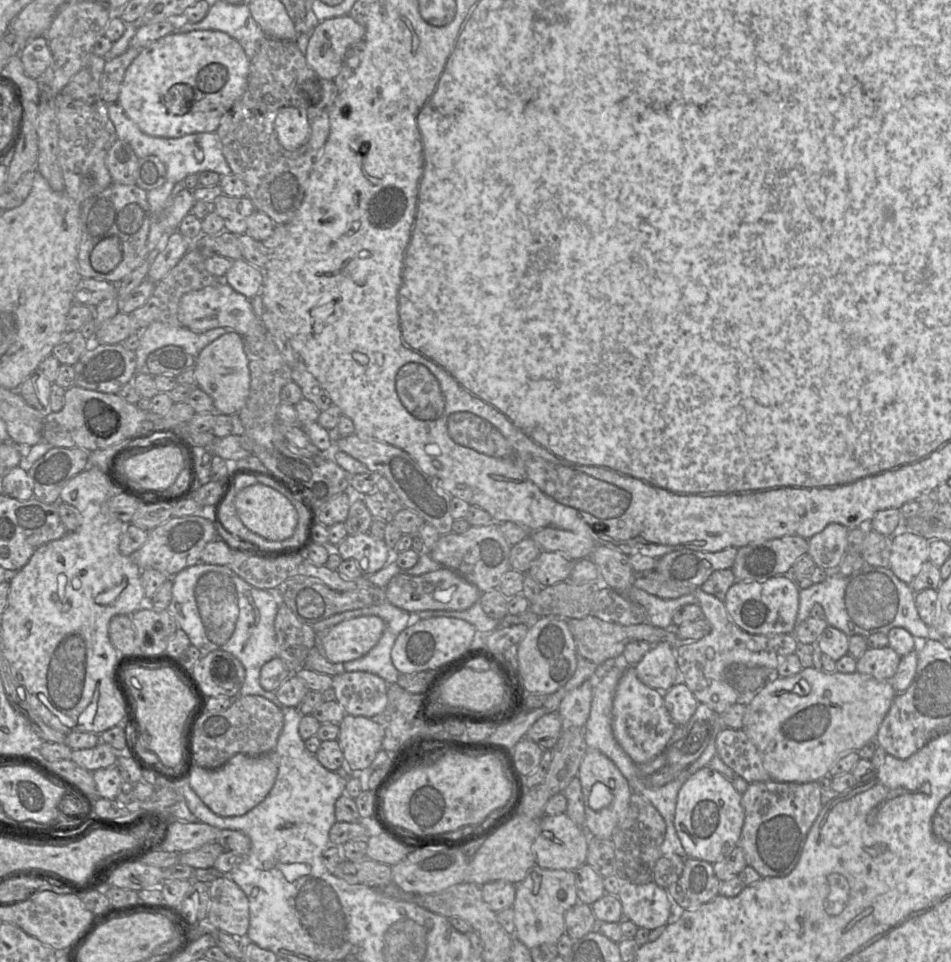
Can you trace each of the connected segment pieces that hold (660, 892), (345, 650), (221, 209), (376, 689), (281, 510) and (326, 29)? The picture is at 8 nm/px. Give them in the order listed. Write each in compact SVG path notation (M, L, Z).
M621 880L618 898L622 905L623 919L630 920L638 928L653 930L665 924L671 914L667 889L653 881L632 883Z
M374 615L342 621L320 634L320 651L334 663L343 664L366 655L379 641L384 621Z
M222 193L212 203L213 211L224 220L224 230L237 236L246 233L247 218L256 211L247 196L232 197Z
M345 671L333 677L330 695L346 711L346 714L364 717L377 717L387 705L388 683L379 676L364 671Z
M255 485L238 491L233 498L236 518L246 528L270 541L283 541L290 536L296 523L295 510L288 498L281 492L267 486Z
M350 15L319 21L312 30L305 58L322 78L333 80L340 72L348 49L365 39L366 27Z

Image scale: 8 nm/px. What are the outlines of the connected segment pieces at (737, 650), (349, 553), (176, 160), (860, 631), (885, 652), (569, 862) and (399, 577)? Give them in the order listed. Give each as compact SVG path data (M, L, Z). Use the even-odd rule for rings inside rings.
M697 588L694 593L702 609L702 617L711 625L711 631L696 641L686 641L676 648L679 679L693 693L698 702L717 714L740 700L739 693L725 679L725 669L733 663L747 667L766 667L775 674L782 659L795 653L797 639L793 634L753 635L738 627L727 612L724 602Z
M369 533L348 535L331 550L337 550L342 560L354 560L363 576L376 573L392 559L385 541L375 539Z
M118 103L107 104L107 109L118 139L127 142L139 159L153 155L158 157L166 167L165 183L161 187L147 192L151 210L151 225L146 244L149 253L156 248L159 241L161 241L161 237L164 235L159 225L159 214L165 207L165 203L176 183L182 181L190 174L199 174L203 171L213 171L221 176L228 176L233 173L223 155L221 142L216 132L193 133L180 138L154 137L143 133L125 114L123 108Z
M865 563L859 570L848 576L837 571L830 571L827 579L813 583L799 593L799 609L796 625L810 616L814 604L820 604L825 611L825 620L847 636L860 635L869 637L875 633L888 635L895 627L909 631L919 642L925 641L933 634L917 611L915 593L910 585L900 580L890 567L872 566Z
M890 647L868 648L857 660L857 672L878 680L890 680L898 670L901 657Z
M566 813L543 815L533 843L536 865L549 870L576 870L586 863L588 836Z
M440 568L419 576L399 573L391 578L384 591L386 601L408 613L425 610L464 611L479 601L482 594L475 585L448 568Z

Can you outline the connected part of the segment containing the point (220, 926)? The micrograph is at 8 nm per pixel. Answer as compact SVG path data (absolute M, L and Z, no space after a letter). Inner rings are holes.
M228 875L209 883L210 904L207 926L239 939L245 939L249 928L249 901L242 889Z

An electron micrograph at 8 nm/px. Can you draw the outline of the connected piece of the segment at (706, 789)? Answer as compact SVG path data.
M710 766L686 780L678 793L674 826L687 857L714 864L738 845L745 819L741 800L732 782Z

